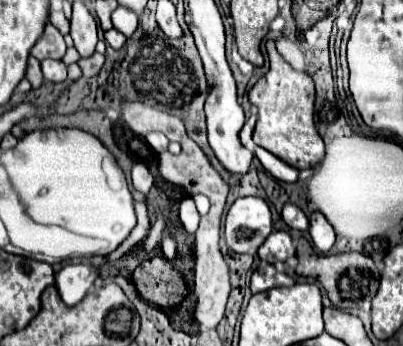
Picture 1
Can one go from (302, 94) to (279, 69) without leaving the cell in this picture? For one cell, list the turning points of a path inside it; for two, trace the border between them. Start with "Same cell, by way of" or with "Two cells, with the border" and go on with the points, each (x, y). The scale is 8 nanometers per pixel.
Same cell, by way of (290, 83)

